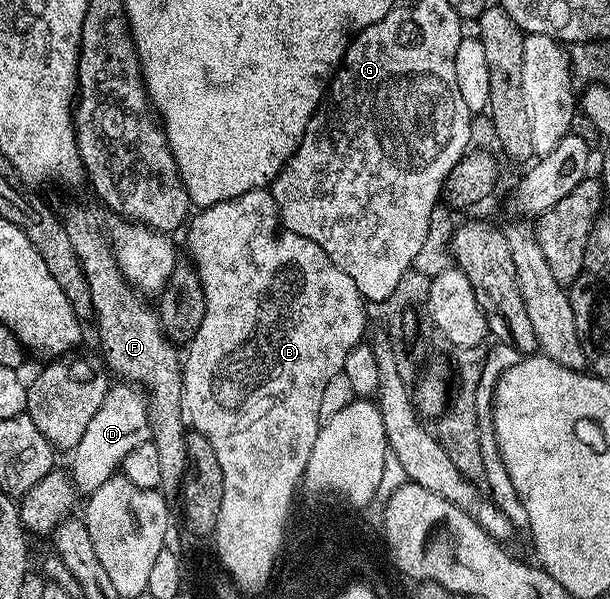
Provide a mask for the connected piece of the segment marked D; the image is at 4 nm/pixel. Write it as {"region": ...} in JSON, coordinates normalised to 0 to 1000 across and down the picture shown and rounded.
{"region":[[[185,641],[179,648],[174,666],[167,666],[167,679],[161,679],[154,699],[148,699],[148,708],[141,711],[134,733],[115,756],[118,803],[126,818],[138,826],[149,826],[156,816],[167,813],[167,806],[174,806],[174,800],[192,795],[207,760],[213,760],[220,746],[246,735],[238,658],[221,641],[195,641]]]}

